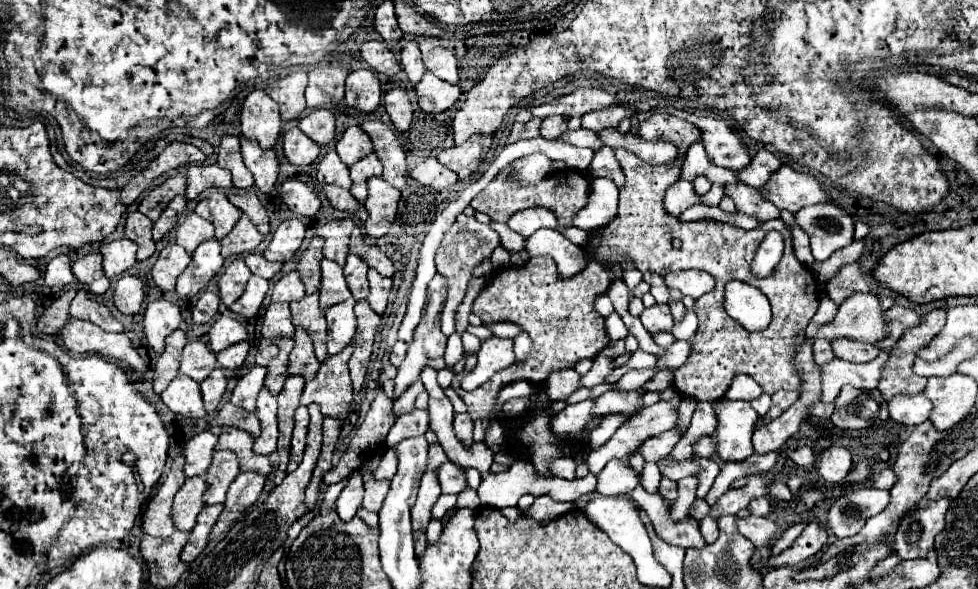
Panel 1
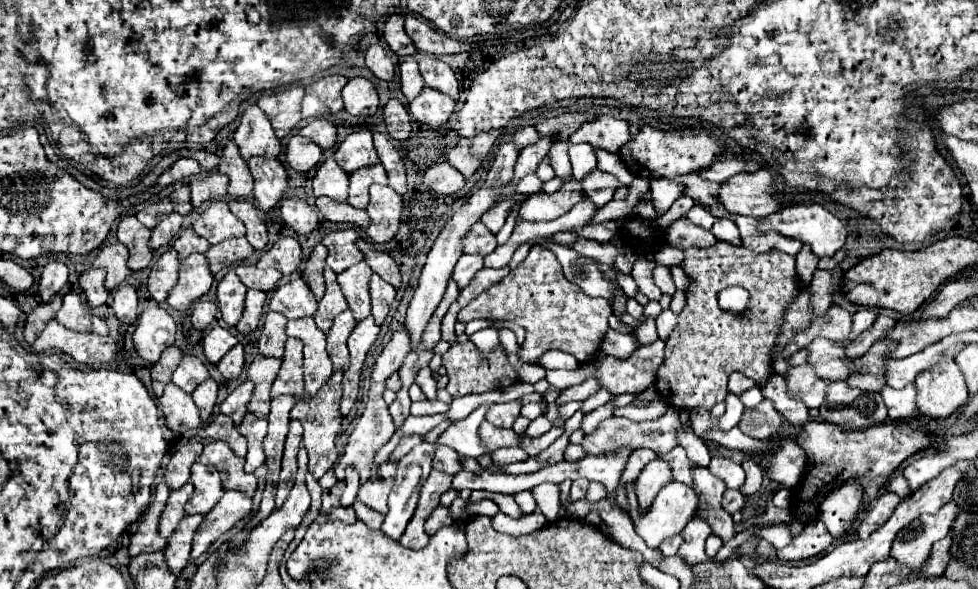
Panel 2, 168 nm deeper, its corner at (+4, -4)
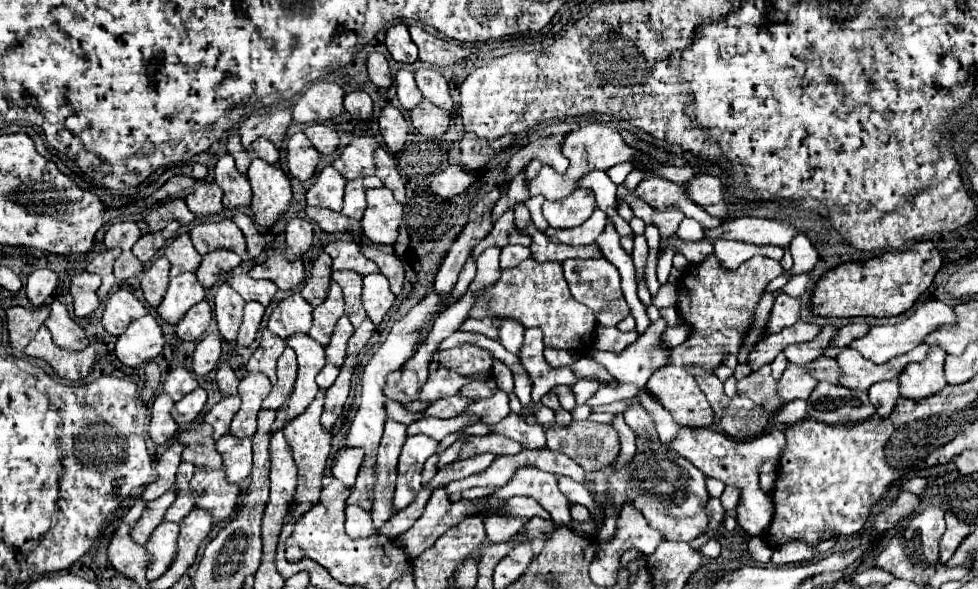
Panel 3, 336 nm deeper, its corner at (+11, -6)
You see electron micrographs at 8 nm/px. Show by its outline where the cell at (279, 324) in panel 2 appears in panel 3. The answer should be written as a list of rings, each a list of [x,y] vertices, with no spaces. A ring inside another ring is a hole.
[[[265,329],[257,351],[251,355],[251,359],[247,363],[247,369],[253,373],[261,371],[275,383],[275,363],[277,363],[279,355],[285,351],[285,347],[287,345],[285,345],[285,341],[281,341],[281,337],[273,337],[273,333],[269,333]]]

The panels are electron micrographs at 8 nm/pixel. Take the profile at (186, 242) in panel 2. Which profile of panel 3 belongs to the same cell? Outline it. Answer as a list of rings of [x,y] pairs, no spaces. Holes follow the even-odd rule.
[[[187,233],[171,239],[171,243],[165,247],[165,257],[171,263],[171,277],[183,271],[195,271],[201,263],[201,255],[197,249],[193,249],[191,237]]]

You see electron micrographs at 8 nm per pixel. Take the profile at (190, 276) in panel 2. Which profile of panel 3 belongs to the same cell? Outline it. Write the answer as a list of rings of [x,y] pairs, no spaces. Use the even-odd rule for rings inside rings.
[[[181,273],[171,279],[167,295],[157,307],[157,313],[169,325],[177,325],[179,319],[183,319],[183,315],[203,299],[205,299],[205,287],[197,281],[195,273]]]

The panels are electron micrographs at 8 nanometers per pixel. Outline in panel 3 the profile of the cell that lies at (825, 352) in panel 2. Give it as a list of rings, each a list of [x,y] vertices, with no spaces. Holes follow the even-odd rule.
[[[789,363],[783,377],[779,379],[779,393],[785,401],[793,399],[809,399],[813,389],[817,387],[817,379],[813,377],[807,365]]]

